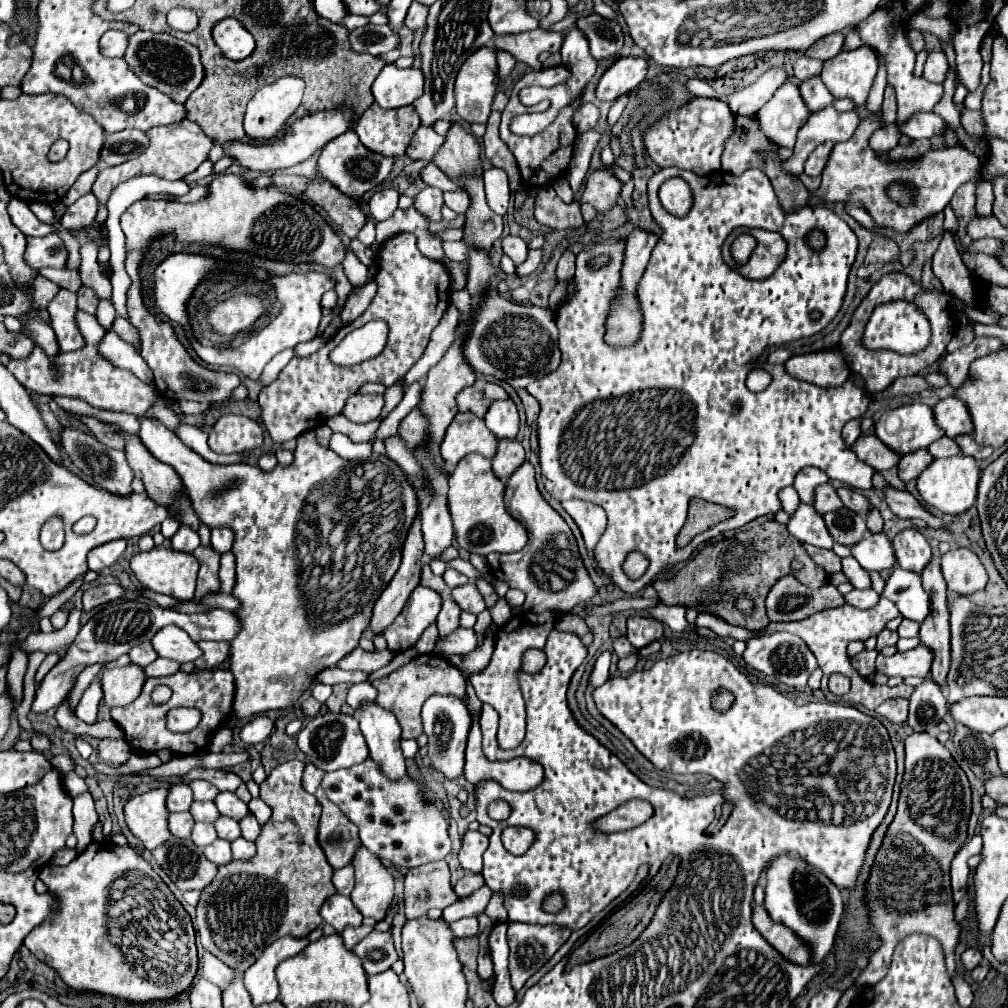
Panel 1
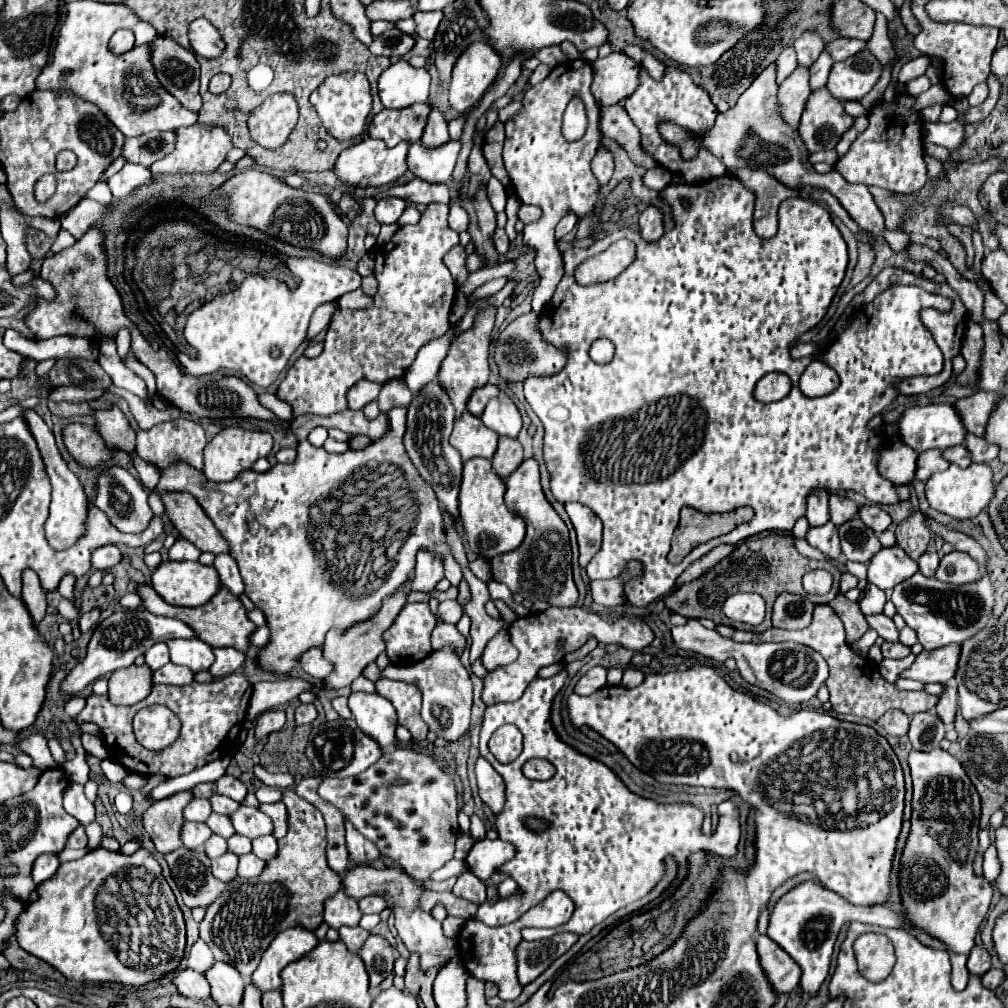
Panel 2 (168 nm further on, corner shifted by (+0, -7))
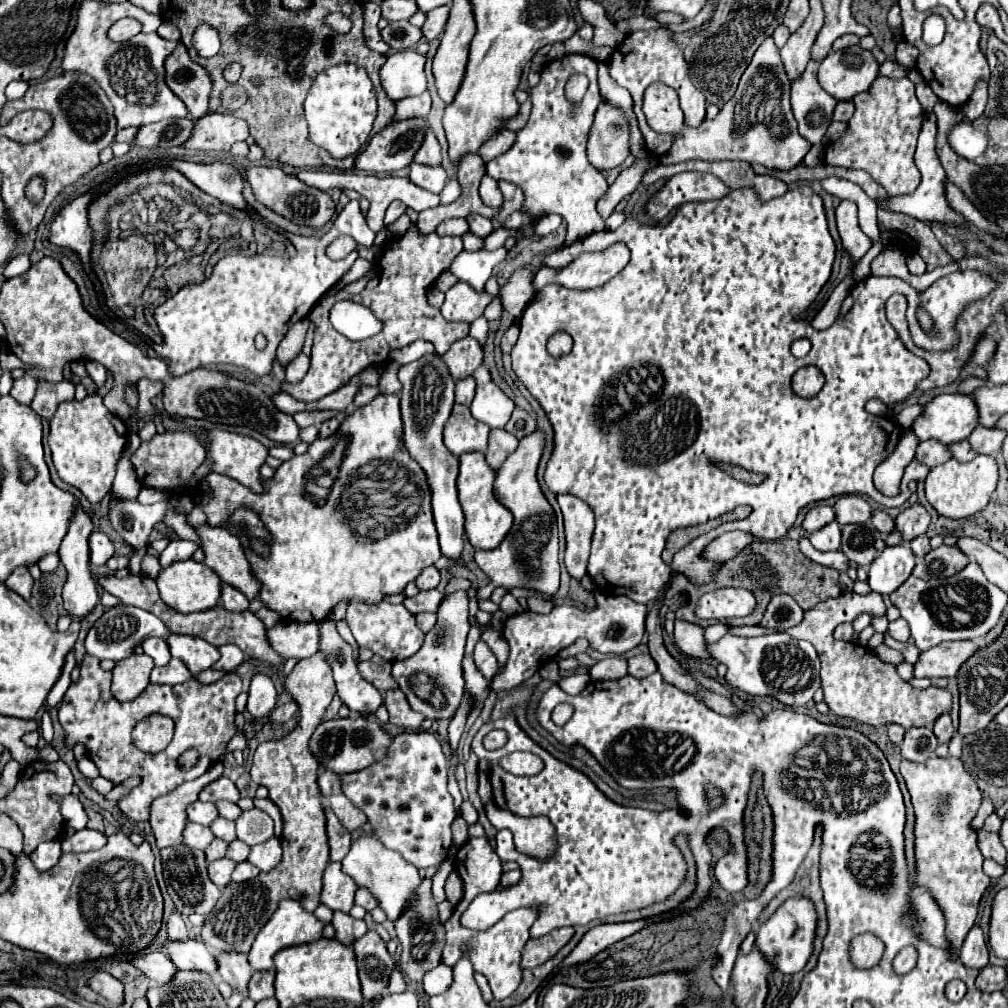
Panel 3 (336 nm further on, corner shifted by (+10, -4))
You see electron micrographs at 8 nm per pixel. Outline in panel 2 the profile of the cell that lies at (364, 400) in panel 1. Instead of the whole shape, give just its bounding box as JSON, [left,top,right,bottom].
[377,379,413,413]

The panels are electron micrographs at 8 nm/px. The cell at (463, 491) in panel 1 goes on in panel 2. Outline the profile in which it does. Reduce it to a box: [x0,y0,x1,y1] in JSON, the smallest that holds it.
[459,457,525,559]

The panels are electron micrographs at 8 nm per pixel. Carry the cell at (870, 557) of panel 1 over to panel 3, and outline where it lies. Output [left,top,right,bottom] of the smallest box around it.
[869,546,915,594]

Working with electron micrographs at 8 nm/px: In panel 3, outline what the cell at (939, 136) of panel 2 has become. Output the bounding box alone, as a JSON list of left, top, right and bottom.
[947,122,989,160]

